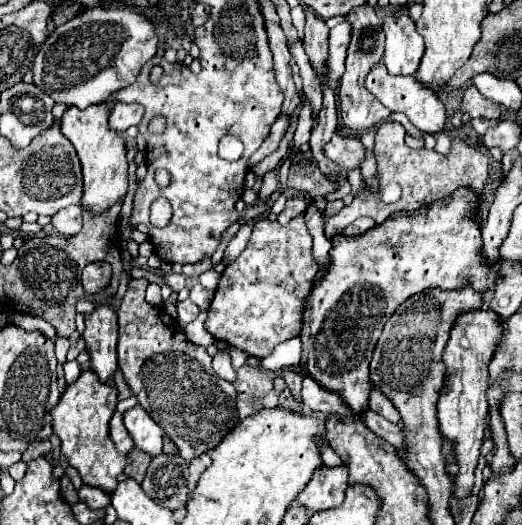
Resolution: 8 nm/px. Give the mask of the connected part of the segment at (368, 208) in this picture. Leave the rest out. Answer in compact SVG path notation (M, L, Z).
M382 123L376 131L376 143L374 143L374 157L378 161L378 179L380 179L380 193L370 193L368 189L354 199L352 205L344 207L340 213L332 217L324 217L324 229L326 237L332 239L334 235L342 233L346 225L356 221L358 217L372 217L376 223L382 223L388 217L398 211L414 211L418 207L424 207L436 199L448 197L454 189L468 185L478 195L482 195L482 187L488 177L488 155L474 149L470 143L460 139L452 141L450 153L442 155L434 149L410 149L404 143L406 131L400 123Z

